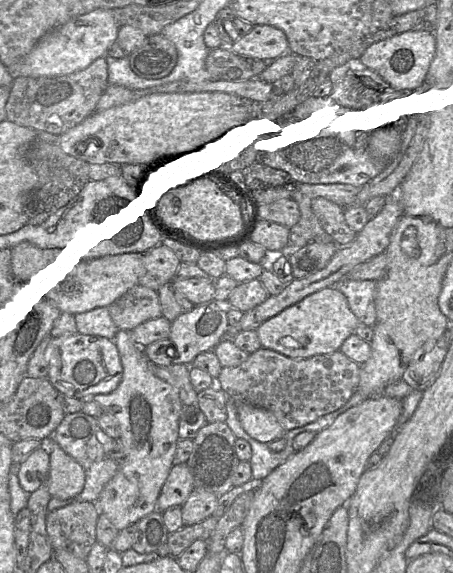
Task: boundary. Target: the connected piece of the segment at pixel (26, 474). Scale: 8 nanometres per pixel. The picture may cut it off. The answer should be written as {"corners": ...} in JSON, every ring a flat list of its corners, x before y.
{"corners":[[39,446,20,463,18,478,21,487,29,493,37,490,47,480,49,470,50,456]]}

